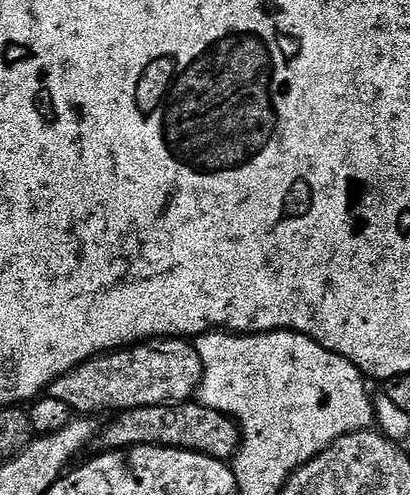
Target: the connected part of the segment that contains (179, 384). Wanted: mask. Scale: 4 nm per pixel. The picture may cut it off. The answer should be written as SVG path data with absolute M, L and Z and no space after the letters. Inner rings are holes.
M164 337L95 355L84 363L78 363L72 371L51 384L49 393L73 409L88 403L99 411L120 413L134 407L190 400L202 382L203 358L199 356L198 346L183 337Z

